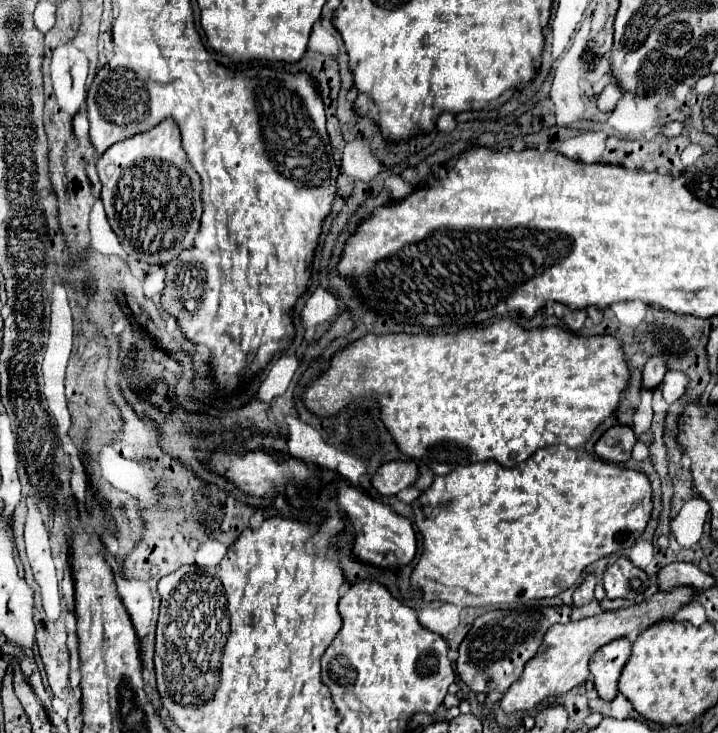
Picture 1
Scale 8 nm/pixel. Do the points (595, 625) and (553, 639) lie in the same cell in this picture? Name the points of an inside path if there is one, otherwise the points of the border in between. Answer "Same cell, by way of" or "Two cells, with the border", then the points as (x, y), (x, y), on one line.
Same cell, by way of (574, 636)

